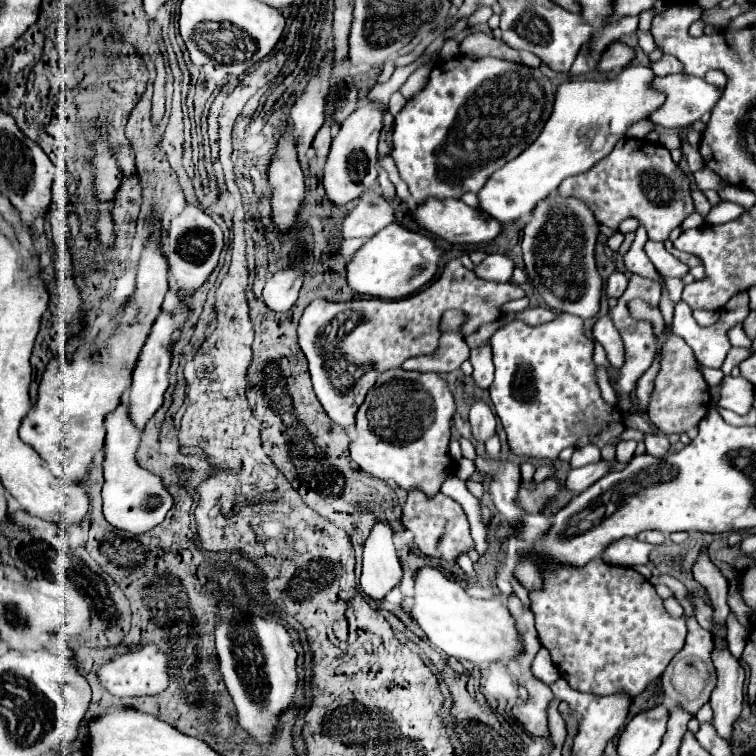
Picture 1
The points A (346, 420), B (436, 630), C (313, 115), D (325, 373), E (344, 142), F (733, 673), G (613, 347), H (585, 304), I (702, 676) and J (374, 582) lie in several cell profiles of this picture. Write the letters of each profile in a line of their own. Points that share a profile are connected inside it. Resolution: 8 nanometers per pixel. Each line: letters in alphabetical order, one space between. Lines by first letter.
A D
B
C
E
F
G
H
I
J

